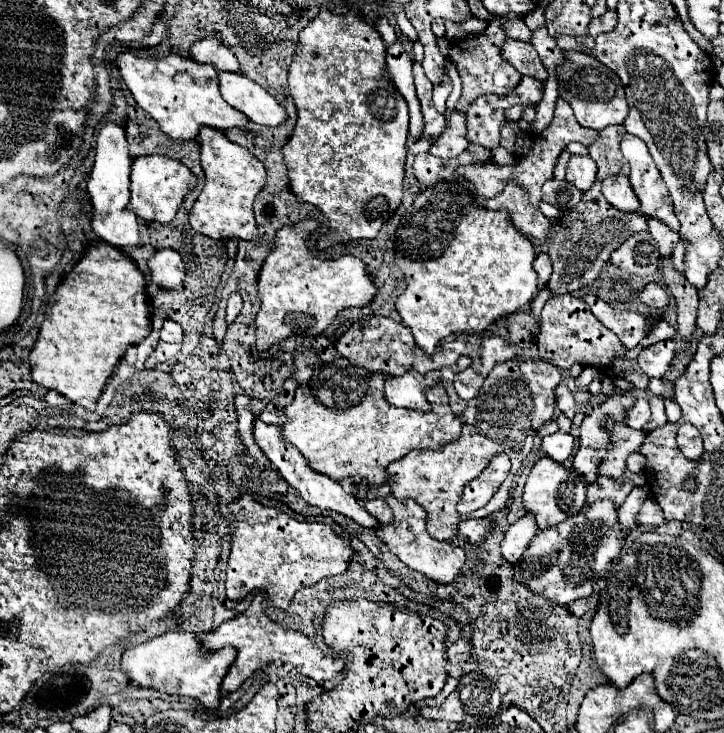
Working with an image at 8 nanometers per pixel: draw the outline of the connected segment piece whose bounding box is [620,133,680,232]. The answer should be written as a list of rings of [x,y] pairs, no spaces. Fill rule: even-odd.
[[[626,133],[620,149],[632,168],[628,178],[634,194],[640,200],[640,212],[648,218],[656,218],[670,226],[672,230],[680,230],[680,222],[676,220],[672,200],[668,196],[668,188],[660,178],[660,172],[648,152],[645,142],[637,136]]]

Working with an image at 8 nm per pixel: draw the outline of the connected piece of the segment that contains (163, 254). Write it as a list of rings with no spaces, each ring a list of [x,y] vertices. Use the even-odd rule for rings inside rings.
[[[158,250],[150,260],[150,280],[158,288],[176,288],[178,284],[184,282],[184,262],[176,250]]]

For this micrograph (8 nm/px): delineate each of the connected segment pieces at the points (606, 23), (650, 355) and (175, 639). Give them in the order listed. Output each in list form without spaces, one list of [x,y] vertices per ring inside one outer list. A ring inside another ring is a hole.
[[[608,10],[606,14],[602,14],[598,18],[592,18],[592,22],[588,26],[588,34],[590,36],[598,36],[602,32],[608,32],[608,30],[612,30],[616,26],[616,20],[618,20],[616,14],[612,10]]]
[[[664,340],[664,342],[652,344],[640,352],[638,366],[650,378],[664,378],[664,374],[670,368],[670,362],[674,358],[674,352],[676,352],[674,340]]]
[[[166,632],[122,654],[122,672],[140,688],[154,688],[164,694],[188,696],[206,708],[218,708],[220,682],[236,658],[234,648],[222,648],[208,656],[200,656],[200,640],[190,632]]]

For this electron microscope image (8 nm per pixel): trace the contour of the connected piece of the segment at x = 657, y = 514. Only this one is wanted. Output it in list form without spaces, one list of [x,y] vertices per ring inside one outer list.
[[[648,498],[640,508],[638,520],[644,526],[660,526],[660,524],[664,524],[664,514],[660,512],[660,506],[652,498]]]

